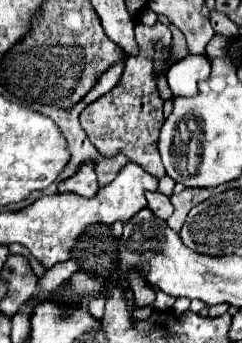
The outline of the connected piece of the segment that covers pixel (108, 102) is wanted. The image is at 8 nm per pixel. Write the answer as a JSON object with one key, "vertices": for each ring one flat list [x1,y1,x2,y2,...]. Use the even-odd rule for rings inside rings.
{"vertices":[[161,22,153,26,137,24,135,40,139,44,139,54,125,58,125,68,119,84,111,92,89,104,79,118,89,140,103,156,115,156,117,152,123,152,131,162,139,164,145,172,161,178,165,176,165,168,161,162,157,140,165,116,163,116,163,98,159,96,157,90,157,74,153,62,155,62,155,46,163,44,165,48,169,48,173,44,173,36,169,26]]}

